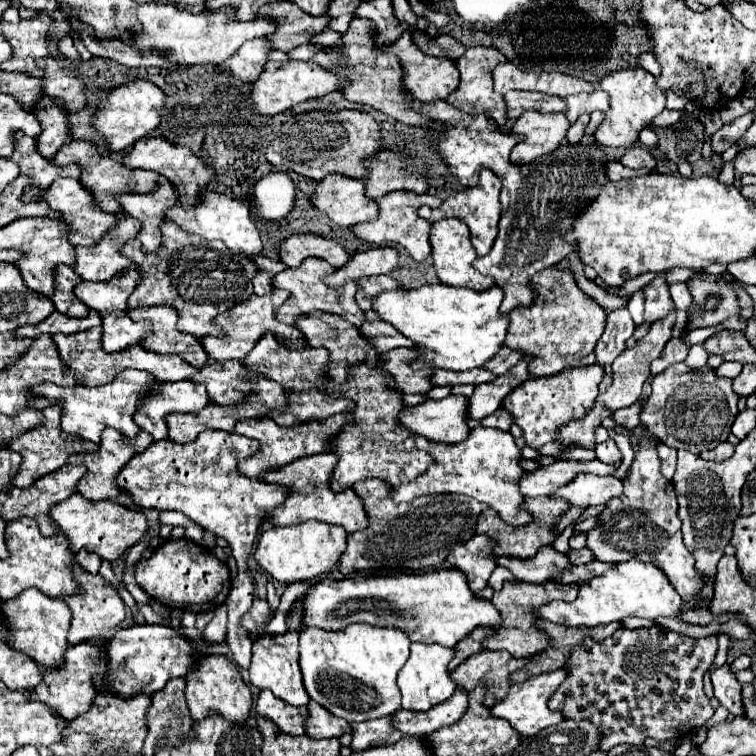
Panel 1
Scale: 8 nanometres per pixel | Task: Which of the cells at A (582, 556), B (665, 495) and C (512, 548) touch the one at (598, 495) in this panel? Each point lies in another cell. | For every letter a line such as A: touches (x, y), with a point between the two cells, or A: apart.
A: apart
B: touches (616, 496)
C: touches (563, 498)

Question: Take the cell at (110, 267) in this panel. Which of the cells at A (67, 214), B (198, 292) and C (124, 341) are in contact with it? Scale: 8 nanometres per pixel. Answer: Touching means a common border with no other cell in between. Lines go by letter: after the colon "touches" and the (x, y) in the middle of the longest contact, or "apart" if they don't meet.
A: touches (102, 238)
B: touches (128, 256)
C: touches (113, 276)

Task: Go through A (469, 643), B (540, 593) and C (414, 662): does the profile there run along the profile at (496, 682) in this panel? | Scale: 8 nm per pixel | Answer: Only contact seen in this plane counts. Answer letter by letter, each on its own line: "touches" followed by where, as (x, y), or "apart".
A: touches (467, 658)
B: touches (507, 652)
C: touches (453, 680)

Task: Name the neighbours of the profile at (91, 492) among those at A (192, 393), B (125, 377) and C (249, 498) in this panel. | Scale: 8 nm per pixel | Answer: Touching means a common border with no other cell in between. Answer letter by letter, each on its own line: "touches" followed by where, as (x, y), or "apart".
A: touches (149, 434)
B: touches (119, 432)
C: touches (128, 462)

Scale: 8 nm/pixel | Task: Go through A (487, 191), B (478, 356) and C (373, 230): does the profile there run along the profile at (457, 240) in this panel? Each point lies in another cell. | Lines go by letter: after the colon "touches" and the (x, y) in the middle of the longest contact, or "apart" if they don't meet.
A: touches (464, 225)
B: touches (463, 287)
C: touches (429, 240)

